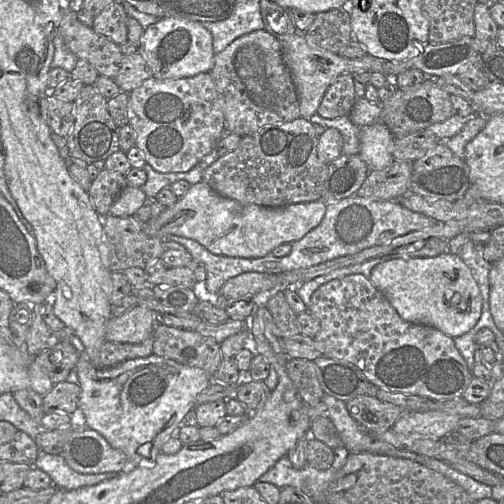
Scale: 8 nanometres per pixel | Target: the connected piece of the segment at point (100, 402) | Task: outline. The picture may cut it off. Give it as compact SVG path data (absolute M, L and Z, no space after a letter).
M67 327L58 330L58 333L61 333L61 340L70 341L80 353L75 369L81 387L79 409L85 417L86 427L99 432L111 446L126 455L128 462L122 469L123 473L138 467L151 467L165 441L171 438L172 431L179 427L185 415L194 409L196 398L210 385L212 378L201 368L183 365L156 354L99 369L90 363L79 339Z

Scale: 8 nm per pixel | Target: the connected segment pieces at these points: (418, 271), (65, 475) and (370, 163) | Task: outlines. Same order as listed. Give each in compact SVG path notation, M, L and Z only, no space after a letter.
M452 253L430 258L393 259L381 262L372 269L369 281L404 321L435 328L452 338L471 330L481 316L482 295L478 284L470 268Z
M38 448L38 457L33 466L46 472L52 479L52 484L59 490L73 490L94 486L113 479L119 473L84 474L73 470L62 455L53 455Z
M378 121L360 129L359 156L369 170L382 170L394 160L394 136L384 122Z

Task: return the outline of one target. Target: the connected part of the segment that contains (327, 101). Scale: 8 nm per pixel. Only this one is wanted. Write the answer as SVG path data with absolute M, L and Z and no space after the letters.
M342 74L326 90L316 114L325 119L349 117L355 101L354 77Z

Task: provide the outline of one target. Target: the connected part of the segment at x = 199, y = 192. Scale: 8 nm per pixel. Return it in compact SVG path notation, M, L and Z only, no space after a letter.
M202 180L191 185L185 195L159 216L145 222L144 231L163 239L167 235L190 238L217 255L260 258L283 243L300 240L317 227L325 215L326 205L321 199L277 208L242 203L218 194Z

